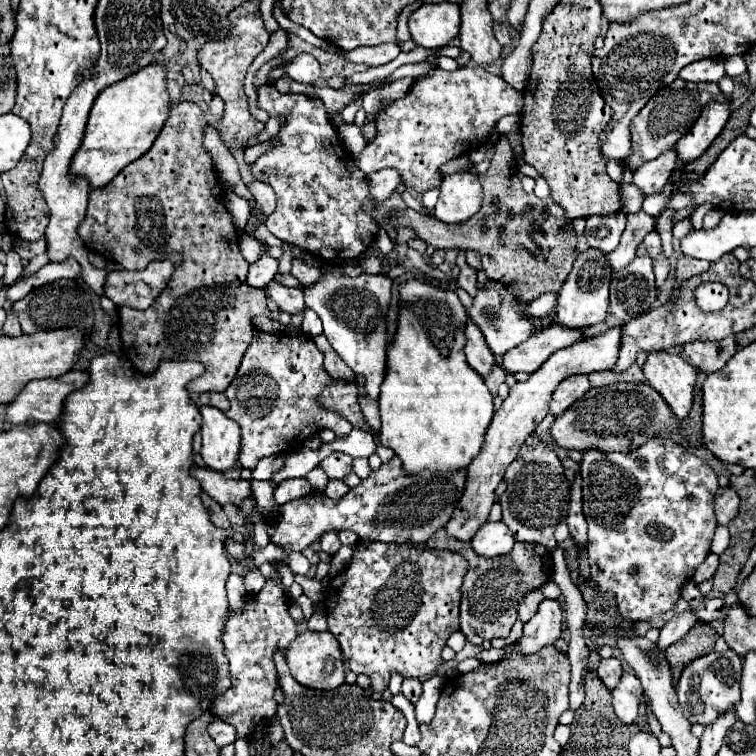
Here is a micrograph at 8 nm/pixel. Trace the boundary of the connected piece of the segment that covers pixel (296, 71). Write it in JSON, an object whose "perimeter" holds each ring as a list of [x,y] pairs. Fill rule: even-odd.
{"perimeter":[[[299,54],[285,66],[285,72],[301,84],[313,84],[319,78],[319,62],[311,54]]]}

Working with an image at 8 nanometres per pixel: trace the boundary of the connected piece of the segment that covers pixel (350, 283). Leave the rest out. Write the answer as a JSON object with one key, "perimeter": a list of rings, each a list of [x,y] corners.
{"perimeter":[[[321,268],[321,280],[313,286],[303,286],[305,304],[323,322],[323,334],[327,336],[333,350],[343,358],[343,362],[357,374],[365,378],[367,396],[377,400],[379,386],[385,378],[385,358],[387,358],[387,332],[385,314],[391,300],[391,278],[359,274],[355,278],[347,276],[341,268],[325,270]]]}

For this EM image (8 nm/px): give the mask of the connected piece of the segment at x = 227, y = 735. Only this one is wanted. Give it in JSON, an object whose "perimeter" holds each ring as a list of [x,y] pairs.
{"perimeter":[[[215,718],[209,724],[209,736],[219,744],[219,746],[227,746],[235,742],[235,728],[231,724],[225,724],[223,720]]]}

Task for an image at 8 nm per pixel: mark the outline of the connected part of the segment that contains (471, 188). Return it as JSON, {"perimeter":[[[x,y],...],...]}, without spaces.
{"perimeter":[[[473,172],[449,174],[441,182],[441,194],[437,200],[437,218],[447,224],[459,224],[469,220],[481,208],[483,188]]]}

